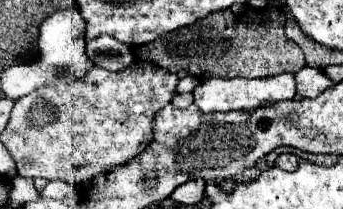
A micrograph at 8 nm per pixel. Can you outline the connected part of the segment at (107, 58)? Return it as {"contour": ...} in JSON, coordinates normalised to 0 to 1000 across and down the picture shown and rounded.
{"contour":[[[297,163],[292,182],[274,182],[251,211],[251,268],[286,306],[303,316],[321,344],[344,344],[391,297],[391,239],[379,220],[362,220],[356,201],[332,191],[315,163]]]}

